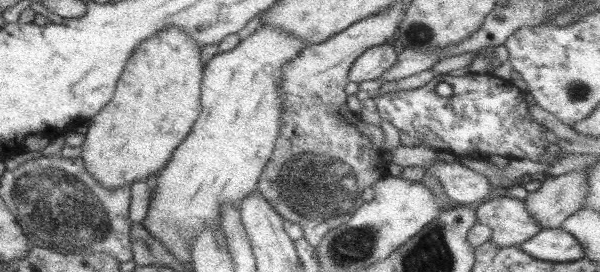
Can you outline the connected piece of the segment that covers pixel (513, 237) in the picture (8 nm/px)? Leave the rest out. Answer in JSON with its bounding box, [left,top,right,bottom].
[472,196,540,247]

